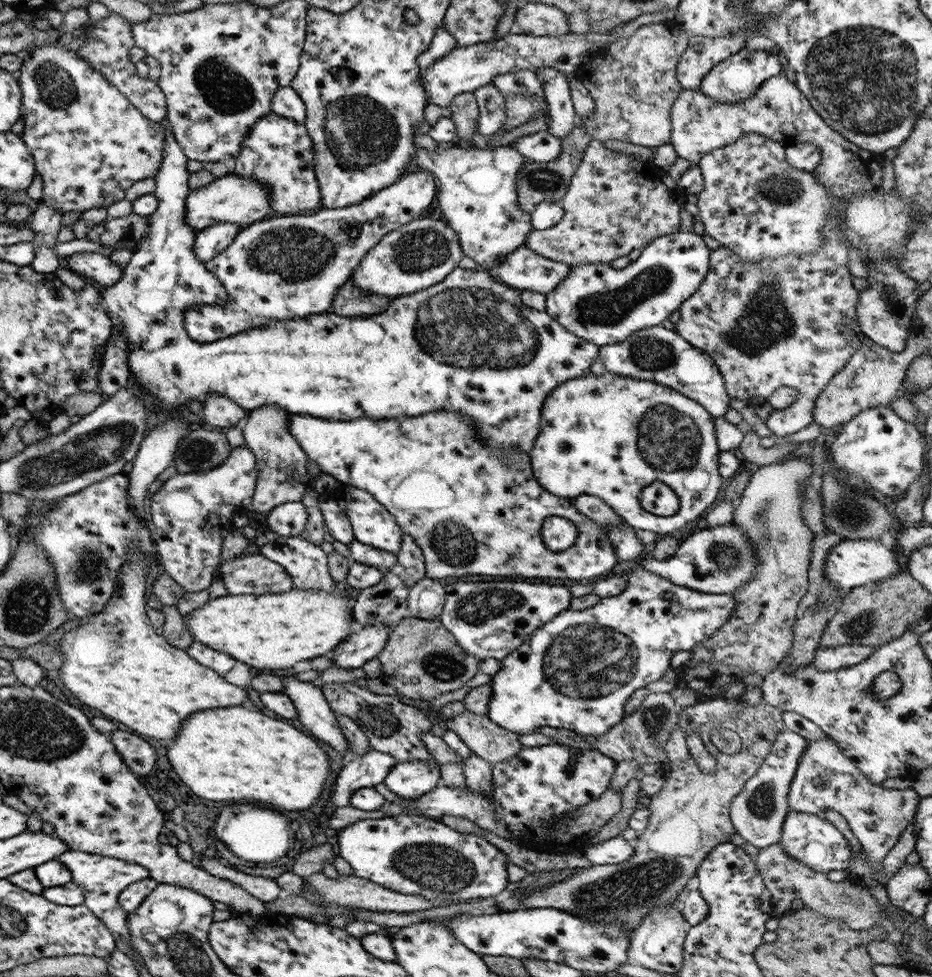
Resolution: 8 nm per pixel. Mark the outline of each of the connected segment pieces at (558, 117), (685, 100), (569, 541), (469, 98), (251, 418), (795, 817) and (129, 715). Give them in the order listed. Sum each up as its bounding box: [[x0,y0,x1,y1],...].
[[534,66,579,142],[669,72,883,203],[540,517,577,552],[447,92,477,147],[241,404,311,514],[779,810,850,874],[59,553,246,741]]

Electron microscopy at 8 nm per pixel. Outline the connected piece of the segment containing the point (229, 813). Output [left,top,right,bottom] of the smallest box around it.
[212,804,295,864]

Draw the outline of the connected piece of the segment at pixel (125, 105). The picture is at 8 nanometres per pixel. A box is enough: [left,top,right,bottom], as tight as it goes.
[16,43,165,214]

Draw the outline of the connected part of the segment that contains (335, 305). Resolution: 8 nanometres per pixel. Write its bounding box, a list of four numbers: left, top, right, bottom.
[329,277,391,317]

